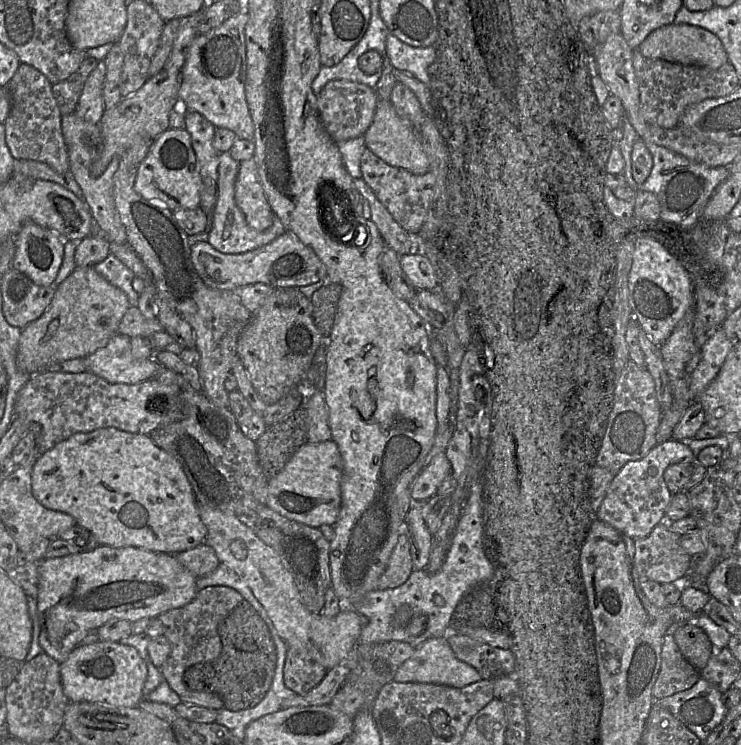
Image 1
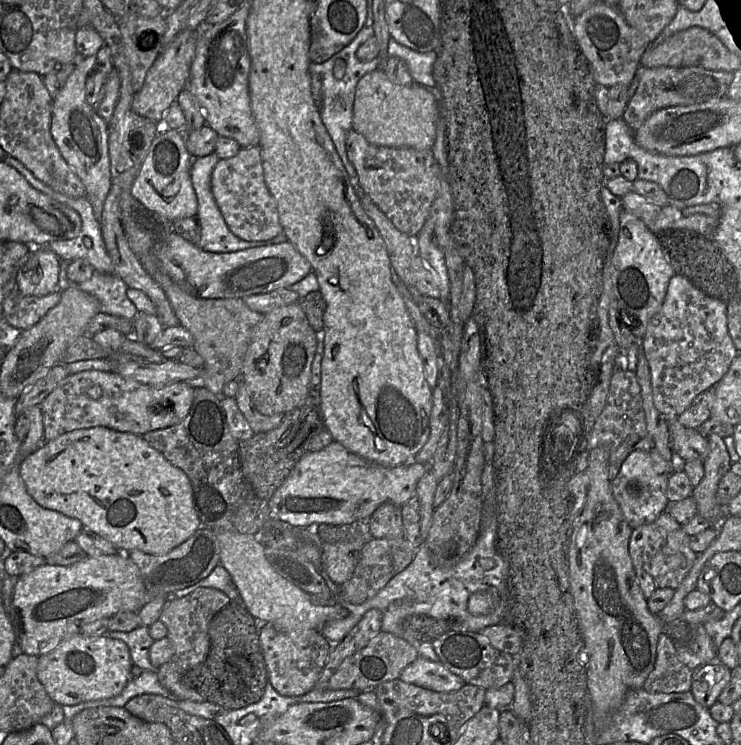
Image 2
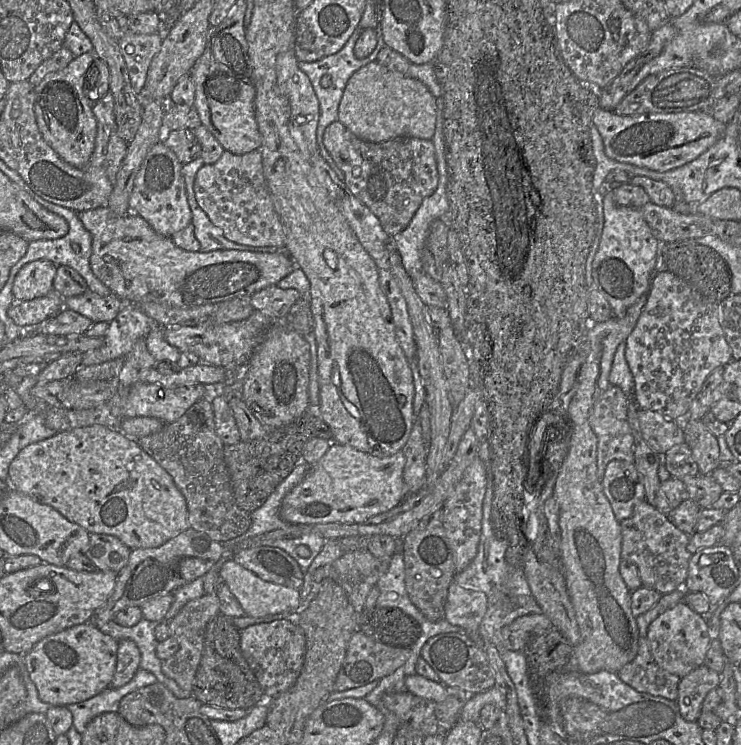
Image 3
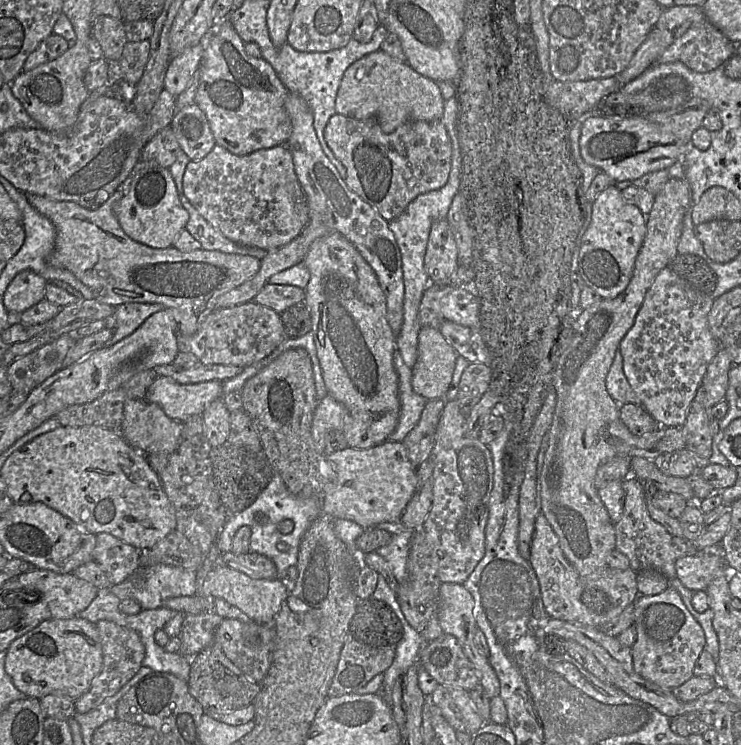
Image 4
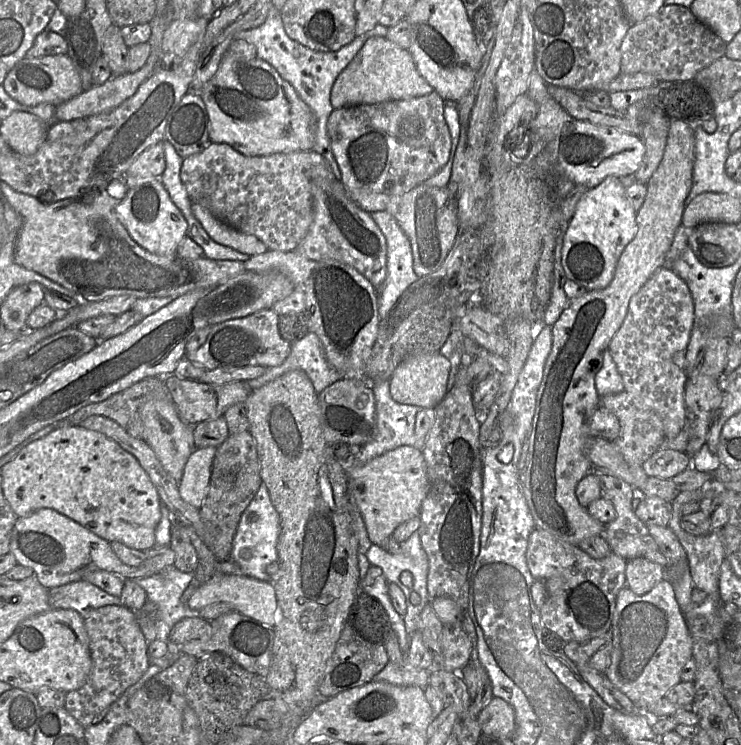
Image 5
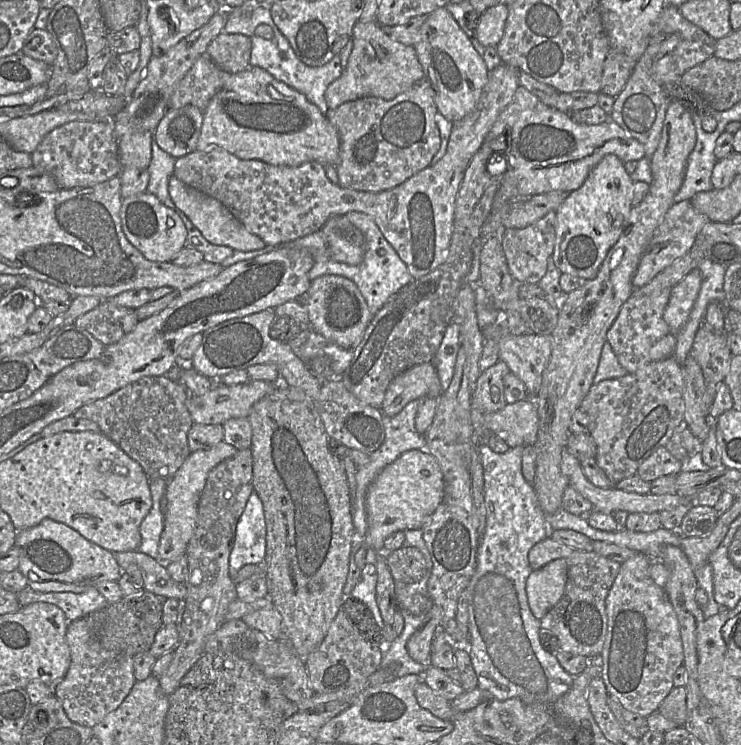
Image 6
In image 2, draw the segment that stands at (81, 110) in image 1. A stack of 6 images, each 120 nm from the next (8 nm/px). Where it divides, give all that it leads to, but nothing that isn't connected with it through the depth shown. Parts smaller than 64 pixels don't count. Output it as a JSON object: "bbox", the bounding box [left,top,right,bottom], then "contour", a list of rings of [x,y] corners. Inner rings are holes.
{"bbox":[85,45,113,109],"contour":[[[104,45],[95,55],[96,62],[85,84],[85,100],[93,109],[97,109],[104,97],[104,87],[113,63],[109,49]]]}

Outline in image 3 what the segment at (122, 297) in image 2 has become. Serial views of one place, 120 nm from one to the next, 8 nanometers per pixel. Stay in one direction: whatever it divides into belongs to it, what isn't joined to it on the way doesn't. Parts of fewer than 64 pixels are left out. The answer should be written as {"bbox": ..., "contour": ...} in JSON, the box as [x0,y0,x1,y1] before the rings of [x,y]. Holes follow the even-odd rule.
{"bbox":[64,290,129,323],"contour":[[[87,290],[81,295],[65,298],[64,308],[89,318],[93,323],[110,323],[125,303],[129,302],[124,302],[113,294],[100,296]]]}

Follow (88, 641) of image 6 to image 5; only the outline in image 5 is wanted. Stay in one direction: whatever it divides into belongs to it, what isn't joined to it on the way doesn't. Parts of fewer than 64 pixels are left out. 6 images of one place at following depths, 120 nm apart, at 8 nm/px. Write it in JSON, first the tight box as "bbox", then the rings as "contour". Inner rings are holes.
{"bbox":[64,605,149,728],"contour":[[[106,605],[84,617],[89,637],[92,669],[86,683],[79,689],[66,693],[64,708],[85,728],[100,722],[109,707],[149,667],[148,642],[139,625],[135,611],[124,605]]]}

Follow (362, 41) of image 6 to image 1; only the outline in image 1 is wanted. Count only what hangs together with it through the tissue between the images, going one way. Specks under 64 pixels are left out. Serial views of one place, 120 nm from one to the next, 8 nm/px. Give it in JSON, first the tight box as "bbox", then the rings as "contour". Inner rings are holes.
{"bbox":[363,99,430,175],"contour":[[[379,99],[373,121],[363,138],[368,150],[389,165],[401,167],[418,175],[425,174],[430,170],[429,158],[420,137],[410,122],[397,114],[390,100]]]}

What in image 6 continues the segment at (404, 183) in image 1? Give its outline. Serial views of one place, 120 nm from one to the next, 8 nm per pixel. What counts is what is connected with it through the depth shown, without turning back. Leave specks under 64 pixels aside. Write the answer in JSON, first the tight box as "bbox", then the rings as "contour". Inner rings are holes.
{"bbox":[327,79,441,192],"contour":[[[427,79],[421,80],[391,100],[364,97],[330,109],[327,117],[336,128],[340,139],[338,184],[355,190],[382,192],[398,186],[430,166],[441,146],[440,130],[435,120],[437,113],[435,92]]]}

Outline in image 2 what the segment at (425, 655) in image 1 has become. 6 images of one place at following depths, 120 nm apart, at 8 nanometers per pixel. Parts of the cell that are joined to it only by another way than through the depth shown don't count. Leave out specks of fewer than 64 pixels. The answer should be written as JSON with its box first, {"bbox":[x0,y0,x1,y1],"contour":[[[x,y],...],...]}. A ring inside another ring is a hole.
{"bbox":[398,656,466,692],"contour":[[[420,656],[400,673],[398,679],[436,692],[456,692],[466,684],[440,662]]]}

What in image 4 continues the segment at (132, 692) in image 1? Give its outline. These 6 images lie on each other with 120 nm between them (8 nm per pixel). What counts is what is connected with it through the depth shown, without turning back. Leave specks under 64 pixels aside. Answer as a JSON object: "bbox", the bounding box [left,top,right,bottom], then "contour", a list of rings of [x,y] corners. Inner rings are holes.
{"bbox":[5,616,103,699],"contour":[[[76,616],[68,619],[49,619],[41,622],[32,630],[14,640],[7,649],[5,658],[5,671],[10,676],[14,686],[22,693],[24,693],[27,697],[37,699],[41,699],[49,694],[60,694],[68,696],[72,699],[77,699],[90,689],[92,682],[101,673],[102,668],[103,654],[96,623],[92,623],[88,619],[85,619],[81,616]]]}

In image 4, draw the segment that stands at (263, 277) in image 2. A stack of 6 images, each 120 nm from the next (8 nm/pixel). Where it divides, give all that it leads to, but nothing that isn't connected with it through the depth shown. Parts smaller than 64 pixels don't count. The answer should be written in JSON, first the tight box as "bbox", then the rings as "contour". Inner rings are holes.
{"bbox":[25,193,261,335],"contour":[[[25,193],[30,205],[48,218],[55,227],[55,248],[50,264],[68,270],[80,282],[89,287],[94,299],[117,307],[121,304],[158,303],[178,311],[179,334],[193,335],[202,318],[211,312],[212,302],[224,293],[251,279],[259,270],[261,260],[248,255],[226,254],[220,251],[195,250],[182,252],[174,246],[160,249],[132,240],[121,228],[113,207],[125,194],[111,194],[98,208],[88,209],[73,201],[57,201],[33,193]]]}

